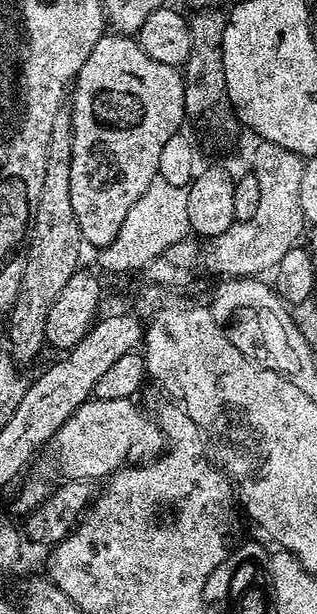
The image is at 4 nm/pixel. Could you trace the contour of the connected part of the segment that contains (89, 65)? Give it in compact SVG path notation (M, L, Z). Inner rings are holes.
M104 34L93 46L89 58L85 58L85 62L80 66L79 75L74 77L73 91L69 96L69 111L71 114L71 129L73 130L73 158L69 170L69 198L73 198L73 214L77 214L80 237L86 243L88 240L93 246L92 249L98 250L104 248L109 242L113 242L113 238L117 238L117 230L121 230L121 222L125 222L125 214L129 214L129 206L133 206L133 202L137 202L137 198L141 198L141 194L145 194L145 190L149 190L151 183L158 177L158 163L165 142L168 142L173 134L177 134L184 127L183 115L189 111L185 76L179 68L165 66L165 62L157 62L157 58L151 58L149 54L145 54L145 50L139 44L138 39L127 34Z

